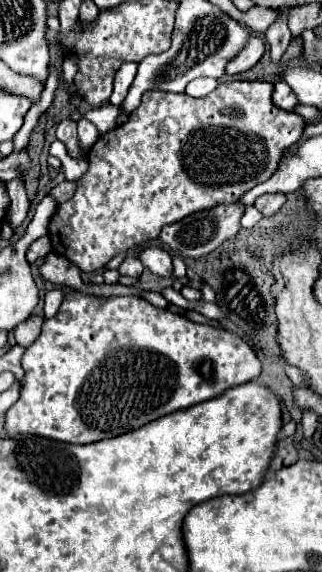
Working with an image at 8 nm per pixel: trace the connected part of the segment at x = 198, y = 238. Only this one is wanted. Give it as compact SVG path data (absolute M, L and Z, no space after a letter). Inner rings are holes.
M237 199L237 203L231 203L231 205L213 207L211 211L197 211L195 215L189 215L187 219L181 219L173 225L163 227L159 239L173 253L181 253L183 257L203 257L203 255L211 253L213 249L217 249L223 241L231 239L241 229L239 221L243 217L243 211L245 211L245 207L243 207L241 199Z

